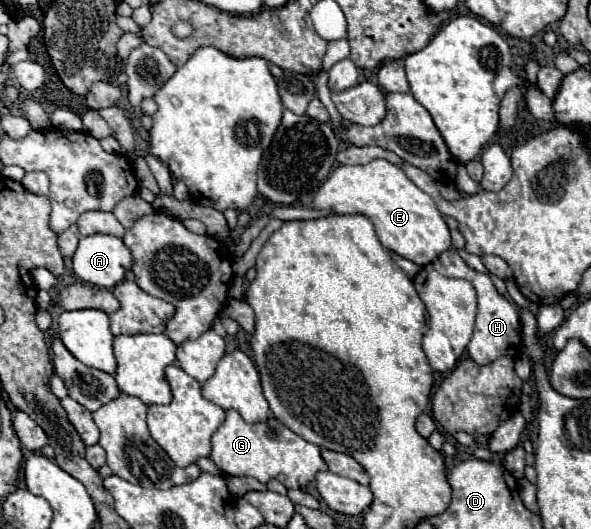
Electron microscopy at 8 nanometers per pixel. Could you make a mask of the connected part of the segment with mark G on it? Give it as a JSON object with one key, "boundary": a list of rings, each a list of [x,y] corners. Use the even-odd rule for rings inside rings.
{"boundary":[[[236,410],[226,412],[224,424],[212,436],[210,460],[228,476],[252,476],[264,484],[276,478],[286,488],[304,488],[314,480],[316,472],[328,468],[320,456],[320,448],[294,434],[280,420],[270,418],[266,422],[248,424]]]}

